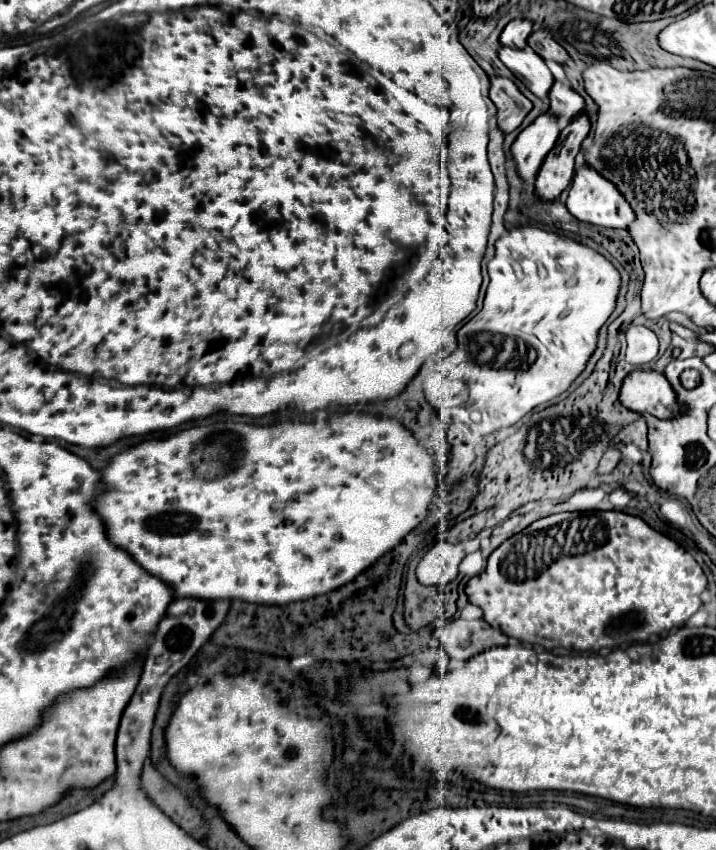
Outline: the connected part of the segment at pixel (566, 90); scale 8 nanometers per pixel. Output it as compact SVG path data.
M555 82L549 90L549 102L551 102L551 112L557 114L559 118L571 120L583 110L583 98L581 94L575 92L569 84Z

